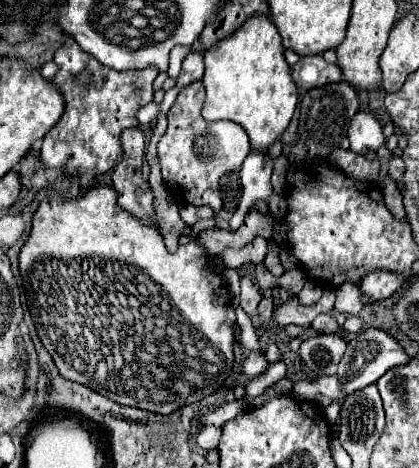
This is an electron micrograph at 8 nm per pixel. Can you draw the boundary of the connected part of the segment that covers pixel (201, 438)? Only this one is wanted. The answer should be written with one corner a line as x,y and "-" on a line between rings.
206,425
200,435
198,435
198,445
204,449
204,451
210,451
210,449
216,449
218,447
218,441
220,441
220,427
216,425

